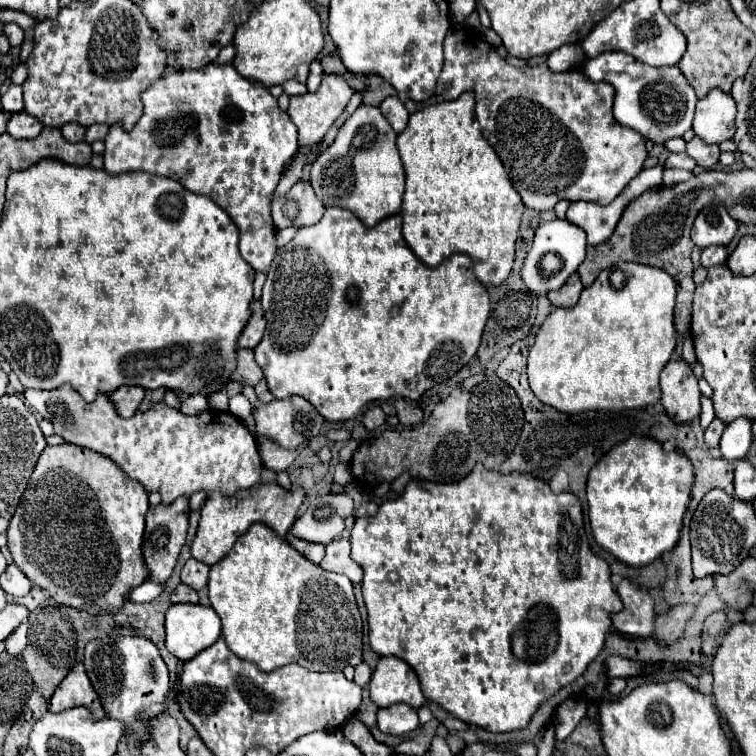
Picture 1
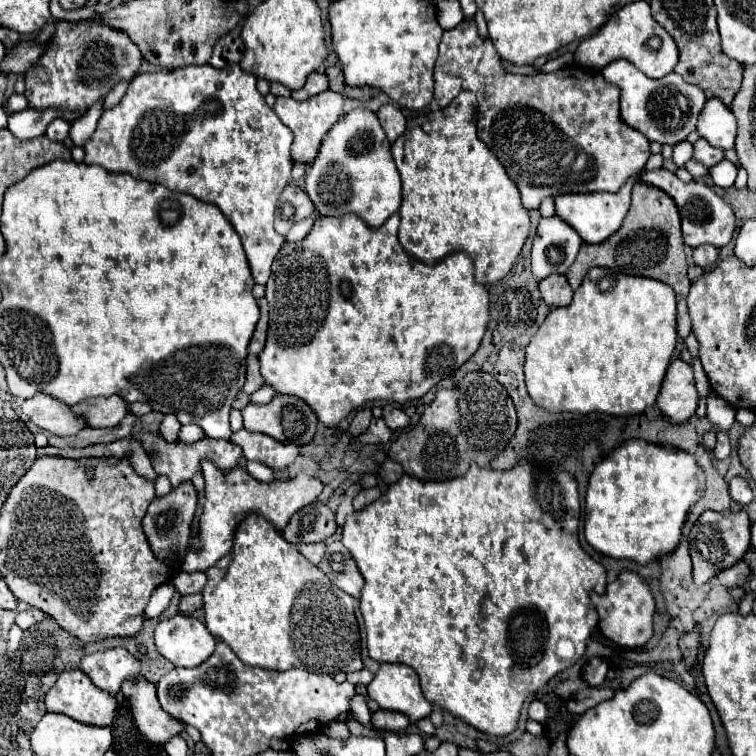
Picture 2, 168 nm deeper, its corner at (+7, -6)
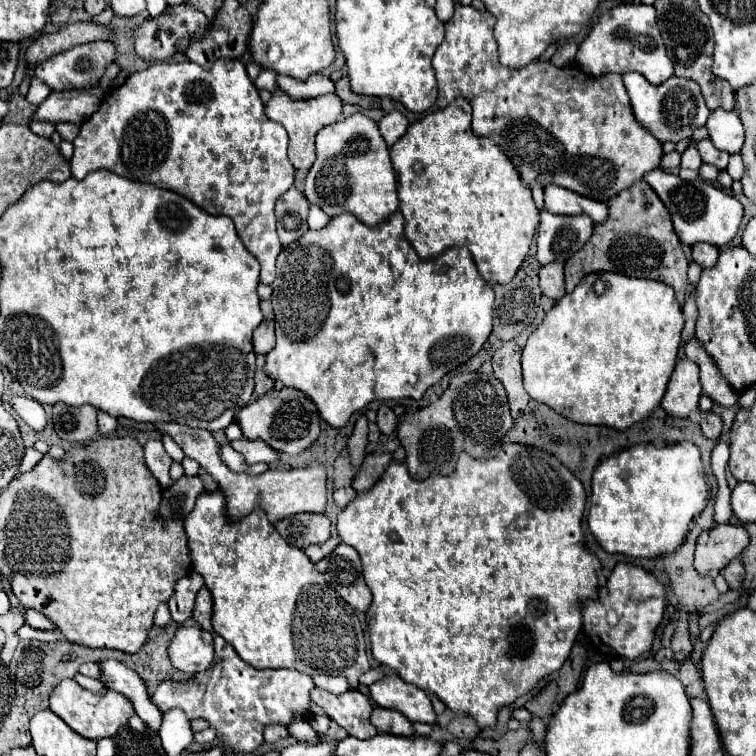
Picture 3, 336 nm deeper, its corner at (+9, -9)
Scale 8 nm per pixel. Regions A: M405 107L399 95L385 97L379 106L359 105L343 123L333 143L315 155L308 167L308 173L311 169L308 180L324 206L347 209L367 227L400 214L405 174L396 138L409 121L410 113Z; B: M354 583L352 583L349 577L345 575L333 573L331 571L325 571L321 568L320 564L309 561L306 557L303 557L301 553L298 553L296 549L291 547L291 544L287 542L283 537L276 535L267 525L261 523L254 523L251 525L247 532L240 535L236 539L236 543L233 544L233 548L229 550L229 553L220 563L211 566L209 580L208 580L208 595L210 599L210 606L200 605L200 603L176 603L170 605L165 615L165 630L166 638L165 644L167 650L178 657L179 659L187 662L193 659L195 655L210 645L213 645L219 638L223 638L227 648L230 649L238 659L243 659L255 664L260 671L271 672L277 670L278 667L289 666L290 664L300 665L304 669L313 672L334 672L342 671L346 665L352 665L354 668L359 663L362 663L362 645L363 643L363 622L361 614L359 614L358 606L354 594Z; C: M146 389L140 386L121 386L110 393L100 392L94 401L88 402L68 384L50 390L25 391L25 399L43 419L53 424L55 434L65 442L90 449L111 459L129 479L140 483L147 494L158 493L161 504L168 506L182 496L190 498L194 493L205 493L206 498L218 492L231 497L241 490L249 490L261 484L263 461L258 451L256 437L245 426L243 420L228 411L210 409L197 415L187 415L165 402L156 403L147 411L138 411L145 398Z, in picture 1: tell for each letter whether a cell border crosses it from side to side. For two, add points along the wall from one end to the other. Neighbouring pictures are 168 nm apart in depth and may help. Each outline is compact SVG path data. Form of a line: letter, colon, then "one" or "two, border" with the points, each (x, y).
A: two, border (378, 106), (380, 113), (396, 134)
B: two, border (209, 606), (216, 612), (221, 623), (221, 637)
C: two, border (109, 393), (109, 397), (119, 414), (129, 417), (137, 411)

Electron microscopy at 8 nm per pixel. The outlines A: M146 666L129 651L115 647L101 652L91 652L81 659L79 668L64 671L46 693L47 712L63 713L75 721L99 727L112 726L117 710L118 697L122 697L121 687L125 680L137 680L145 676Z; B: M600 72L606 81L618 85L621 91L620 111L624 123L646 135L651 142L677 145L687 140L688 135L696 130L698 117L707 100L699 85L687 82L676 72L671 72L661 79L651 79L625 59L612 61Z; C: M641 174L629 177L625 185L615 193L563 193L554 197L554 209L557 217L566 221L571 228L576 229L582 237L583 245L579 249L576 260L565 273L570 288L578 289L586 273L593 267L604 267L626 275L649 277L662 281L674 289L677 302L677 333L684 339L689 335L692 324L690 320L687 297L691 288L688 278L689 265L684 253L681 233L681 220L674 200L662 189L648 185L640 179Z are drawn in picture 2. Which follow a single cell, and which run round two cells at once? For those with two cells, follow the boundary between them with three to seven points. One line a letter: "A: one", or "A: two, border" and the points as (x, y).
A: two, border (78, 668), (104, 691), (117, 697)
B: one
C: two, border (641, 180), (636, 182), (630, 191), (629, 206), (621, 224), (600, 242), (583, 242)

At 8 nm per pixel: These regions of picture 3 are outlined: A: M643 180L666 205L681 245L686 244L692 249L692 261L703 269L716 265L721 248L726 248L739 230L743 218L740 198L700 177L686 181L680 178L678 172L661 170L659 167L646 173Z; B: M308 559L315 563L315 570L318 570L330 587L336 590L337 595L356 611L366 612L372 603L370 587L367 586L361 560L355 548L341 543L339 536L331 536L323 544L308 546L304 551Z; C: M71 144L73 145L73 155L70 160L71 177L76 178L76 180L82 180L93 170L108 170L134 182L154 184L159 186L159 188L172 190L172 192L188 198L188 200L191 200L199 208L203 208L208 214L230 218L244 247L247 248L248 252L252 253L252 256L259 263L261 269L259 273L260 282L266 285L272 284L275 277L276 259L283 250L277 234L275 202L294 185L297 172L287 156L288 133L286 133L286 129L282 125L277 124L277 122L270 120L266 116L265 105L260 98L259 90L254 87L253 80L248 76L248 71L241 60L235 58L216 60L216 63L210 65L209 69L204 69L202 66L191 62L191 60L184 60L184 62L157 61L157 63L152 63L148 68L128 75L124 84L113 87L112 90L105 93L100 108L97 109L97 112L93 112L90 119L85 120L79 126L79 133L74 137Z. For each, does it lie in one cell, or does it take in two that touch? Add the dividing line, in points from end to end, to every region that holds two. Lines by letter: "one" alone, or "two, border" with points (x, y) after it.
A: two, border (690, 246), (700, 241), (705, 241), (720, 248)
B: two, border (341, 543), (328, 555), (314, 562)
C: one

